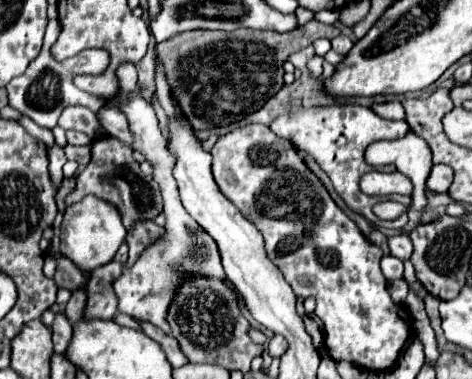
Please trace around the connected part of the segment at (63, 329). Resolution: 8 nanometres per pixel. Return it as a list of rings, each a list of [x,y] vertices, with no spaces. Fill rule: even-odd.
[[[56,314],[56,320],[52,324],[52,330],[54,330],[54,352],[64,356],[66,354],[66,348],[68,348],[68,342],[72,338],[72,324],[68,322],[68,318],[64,314]]]

